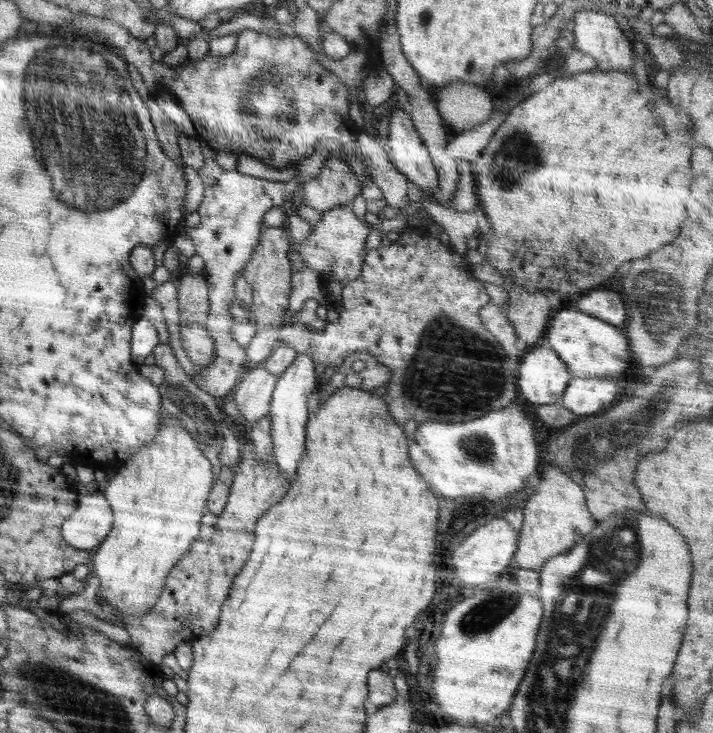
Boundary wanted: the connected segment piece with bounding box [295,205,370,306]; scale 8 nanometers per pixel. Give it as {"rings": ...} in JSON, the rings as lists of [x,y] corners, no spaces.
{"rings":[[[339,206],[324,211],[321,219],[314,225],[308,240],[295,244],[298,254],[302,257],[305,267],[319,273],[320,282],[330,292],[332,302],[339,306],[341,292],[346,283],[359,277],[365,256],[366,240],[370,228],[358,219],[351,206]]]}

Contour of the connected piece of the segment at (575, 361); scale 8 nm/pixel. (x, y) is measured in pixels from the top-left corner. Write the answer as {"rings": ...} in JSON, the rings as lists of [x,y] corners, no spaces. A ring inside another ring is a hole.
{"rings":[[[568,308],[552,318],[548,330],[550,334],[544,340],[561,360],[566,362],[568,370],[572,372],[572,378],[608,378],[620,374],[628,364],[628,340],[618,332],[618,328],[606,324],[605,320],[596,320],[594,316],[578,312],[576,308]]]}

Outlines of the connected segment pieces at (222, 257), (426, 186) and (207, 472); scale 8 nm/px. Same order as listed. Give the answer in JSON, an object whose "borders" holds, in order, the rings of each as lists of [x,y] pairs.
{"borders":[[[[199,141],[204,153],[204,166],[197,172],[203,182],[203,199],[197,208],[200,224],[196,228],[187,228],[196,254],[204,259],[205,279],[209,290],[209,316],[203,326],[214,341],[214,358],[205,367],[195,366],[192,381],[200,390],[214,396],[217,402],[227,399],[236,382],[241,382],[244,375],[253,368],[247,354],[232,336],[231,326],[235,322],[228,309],[235,299],[236,278],[242,274],[249,257],[258,245],[260,232],[264,228],[262,218],[271,208],[281,207],[292,195],[286,194],[280,181],[270,181],[254,176],[244,176],[238,171],[220,169],[214,161],[216,151],[210,150]]],[[[404,110],[393,112],[388,137],[382,144],[394,167],[424,193],[438,192],[438,173],[428,149]]],[[[164,410],[159,414],[158,432],[151,443],[142,445],[114,471],[111,479],[103,479],[105,499],[113,512],[113,527],[92,553],[94,574],[100,580],[97,596],[106,602],[106,607],[126,616],[142,616],[150,612],[160,598],[166,578],[172,566],[186,554],[194,538],[198,536],[200,518],[207,512],[207,500],[215,475],[211,462],[198,448],[186,427],[180,421],[169,417]]]]}

